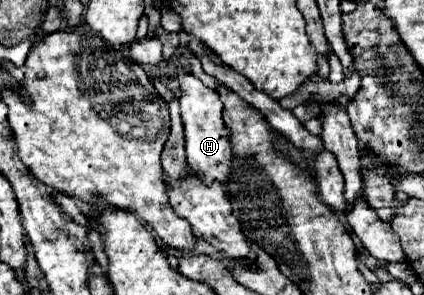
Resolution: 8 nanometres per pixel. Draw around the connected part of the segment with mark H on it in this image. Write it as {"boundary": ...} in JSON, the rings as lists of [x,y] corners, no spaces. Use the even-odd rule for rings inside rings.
{"boundary":[[[178,67],[178,77],[182,95],[180,95],[180,109],[182,109],[182,121],[186,129],[186,157],[188,165],[192,171],[204,181],[204,185],[212,185],[214,181],[218,183],[228,183],[230,179],[230,167],[232,167],[232,145],[230,145],[230,131],[224,125],[222,119],[222,101],[216,91],[208,89],[200,79],[194,75],[186,75],[184,69]]]}

